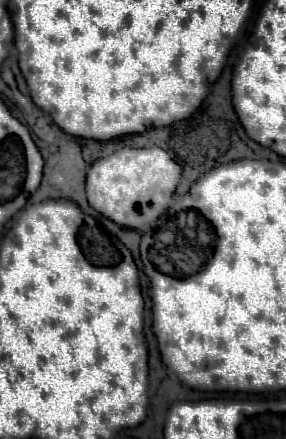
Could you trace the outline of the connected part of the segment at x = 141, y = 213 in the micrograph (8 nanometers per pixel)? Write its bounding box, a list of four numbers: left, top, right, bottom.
[86,147,182,229]

